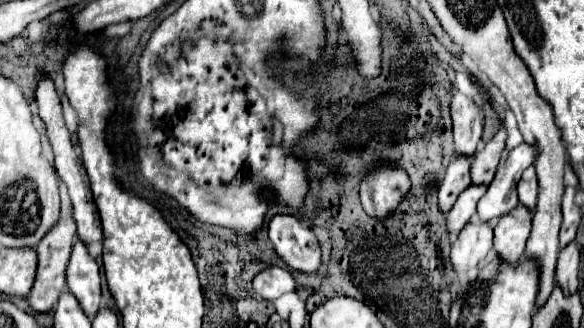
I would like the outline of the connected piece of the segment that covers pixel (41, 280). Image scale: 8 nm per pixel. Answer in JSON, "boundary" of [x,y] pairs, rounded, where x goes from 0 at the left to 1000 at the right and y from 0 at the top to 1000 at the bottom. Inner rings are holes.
{"boundary":[[[120,628],[116,640],[110,640],[103,652],[103,671],[82,701],[82,713],[62,750],[62,768],[65,768],[65,829],[62,829],[62,860],[58,860],[55,884],[51,884],[51,933],[62,951],[86,945],[92,933],[92,921],[99,915],[99,902],[106,890],[106,872],[113,866],[113,805],[116,805],[127,732],[130,732],[130,677],[123,665],[123,628]]]}

